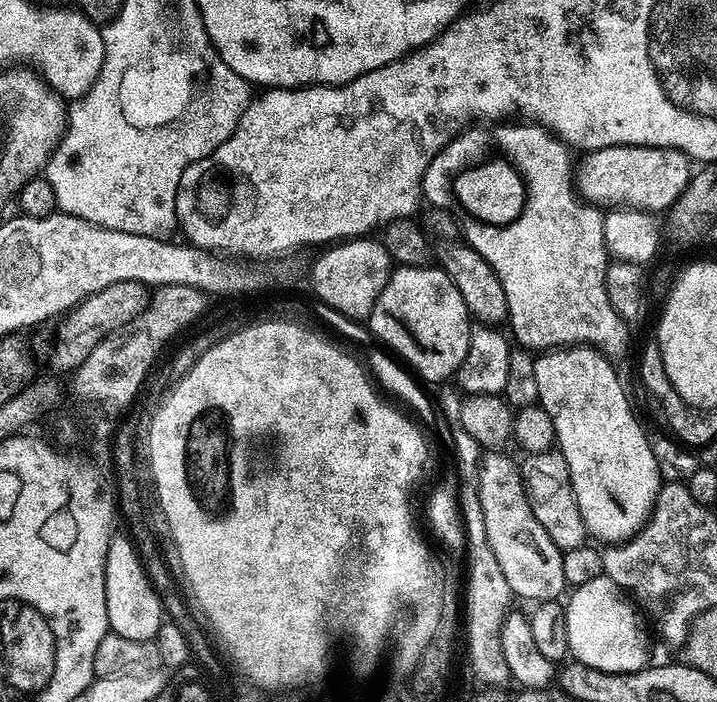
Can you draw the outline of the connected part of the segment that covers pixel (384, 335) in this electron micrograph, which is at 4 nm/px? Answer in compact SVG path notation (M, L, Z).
M439 266L397 267L386 282L382 294L378 294L378 302L374 302L374 310L368 316L366 324L371 335L376 340L380 339L380 344L385 349L395 353L424 382L448 382L455 377L456 371L466 358L466 350L470 350L470 338L474 327L466 302L462 302L462 294L458 294L458 286L450 282L448 275Z

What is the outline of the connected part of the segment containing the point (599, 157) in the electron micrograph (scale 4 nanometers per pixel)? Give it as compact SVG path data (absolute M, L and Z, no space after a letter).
M623 144L598 148L587 153L582 172L578 174L581 193L599 205L629 206L642 208L651 212L663 213L663 208L671 209L678 197L684 193L688 183L692 181L694 164L687 152L677 148L647 148L642 144Z

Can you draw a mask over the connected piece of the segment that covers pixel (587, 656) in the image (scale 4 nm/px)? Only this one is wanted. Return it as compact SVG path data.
M602 575L577 585L571 594L562 622L567 626L568 652L577 663L592 666L604 673L620 674L634 673L649 665L650 638L644 624L645 617L624 589L609 576Z

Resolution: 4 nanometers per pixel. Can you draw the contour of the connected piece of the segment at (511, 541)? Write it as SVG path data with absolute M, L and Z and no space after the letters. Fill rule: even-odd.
M492 450L481 457L479 496L488 541L513 595L548 602L560 597L568 588L563 571L564 552L534 517L520 468L504 454Z

